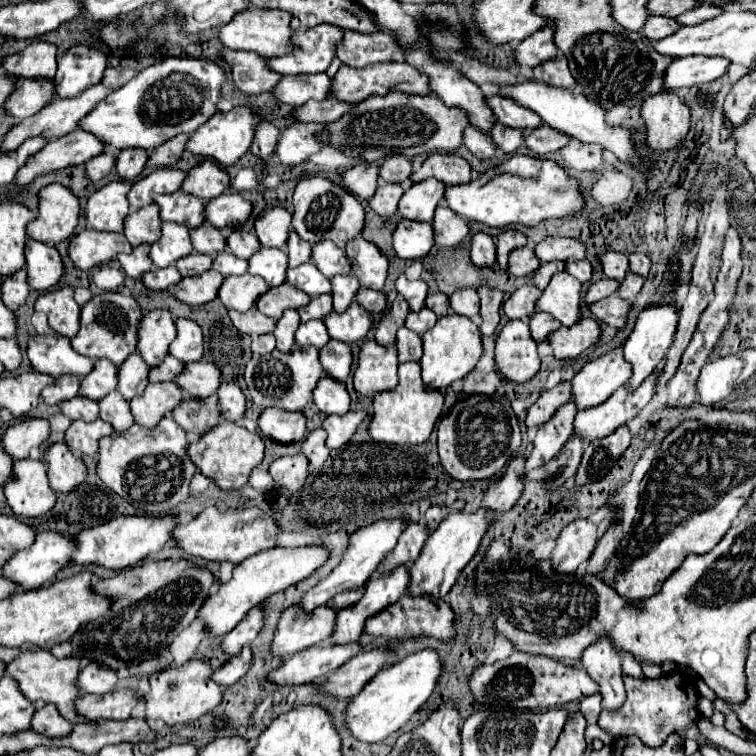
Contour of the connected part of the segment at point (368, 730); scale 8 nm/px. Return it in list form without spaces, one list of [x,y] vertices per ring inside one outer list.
[[[433,648],[413,652],[407,658],[391,664],[389,668],[381,670],[373,680],[369,680],[355,698],[351,698],[347,706],[347,728],[355,738],[369,744],[385,740],[389,734],[403,728],[409,718],[429,700],[441,674],[443,660]]]

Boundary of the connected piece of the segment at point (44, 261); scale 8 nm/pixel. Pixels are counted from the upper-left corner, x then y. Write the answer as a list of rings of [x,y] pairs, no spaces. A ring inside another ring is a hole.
[[[27,238],[25,260],[27,260],[27,282],[33,290],[45,292],[51,286],[55,286],[63,276],[63,262],[53,246]]]

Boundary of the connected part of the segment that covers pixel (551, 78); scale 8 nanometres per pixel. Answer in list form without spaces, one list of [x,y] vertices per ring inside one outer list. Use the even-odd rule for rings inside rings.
[[[557,56],[555,60],[547,60],[547,64],[539,64],[539,68],[533,68],[533,78],[555,84],[559,88],[569,88],[575,84],[565,56]]]

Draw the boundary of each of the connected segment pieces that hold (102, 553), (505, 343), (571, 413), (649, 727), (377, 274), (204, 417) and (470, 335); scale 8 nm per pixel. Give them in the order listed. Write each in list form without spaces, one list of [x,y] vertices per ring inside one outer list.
[[[119,516],[97,528],[83,530],[77,536],[79,546],[73,552],[71,560],[75,564],[99,564],[113,570],[135,566],[135,562],[159,552],[171,540],[171,532],[177,526],[175,520],[175,516]]]
[[[509,320],[495,340],[497,372],[511,382],[529,382],[539,372],[537,342],[523,320]]]
[[[567,402],[563,408],[559,408],[559,412],[555,412],[555,416],[543,424],[533,440],[533,450],[527,458],[525,470],[533,470],[539,468],[543,464],[547,464],[553,456],[559,454],[559,448],[563,448],[563,444],[569,440],[571,432],[571,420],[575,420],[575,404]]]
[[[623,674],[627,700],[619,712],[603,710],[599,716],[599,726],[615,738],[623,738],[629,734],[639,736],[649,746],[659,746],[669,734],[681,734],[689,726],[697,724],[699,710],[697,700],[699,692],[695,688],[695,680],[685,676],[659,676],[659,678],[633,678]]]
[[[361,236],[353,238],[345,246],[347,256],[353,260],[351,272],[359,278],[361,286],[381,290],[387,278],[387,258],[371,242],[365,242]]]
[[[209,396],[207,400],[185,398],[179,408],[175,408],[173,420],[187,432],[189,440],[197,440],[203,432],[213,428],[219,422],[217,396]]]
[[[449,312],[423,334],[423,356],[421,356],[423,382],[431,388],[447,388],[455,380],[461,380],[467,372],[471,372],[477,360],[481,358],[481,354],[483,348],[481,348],[479,328],[467,316]]]

